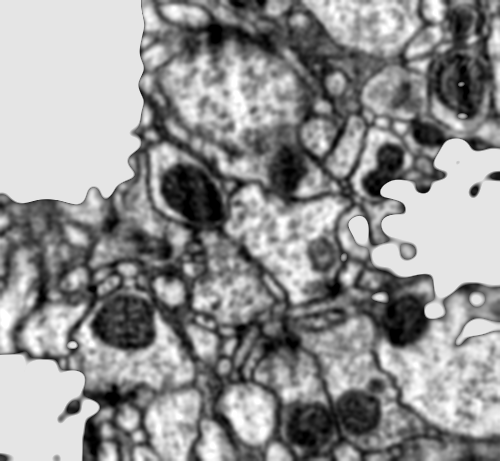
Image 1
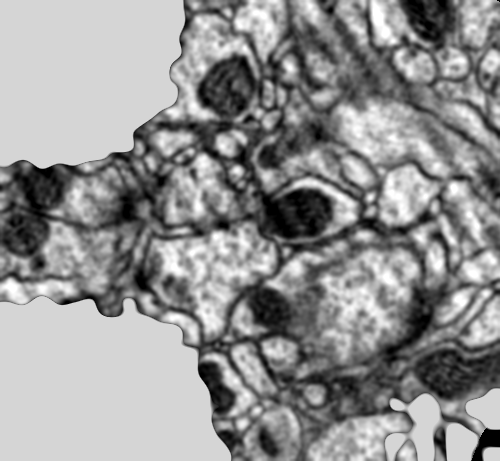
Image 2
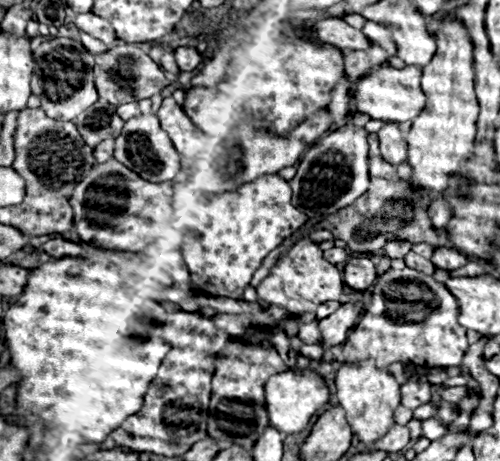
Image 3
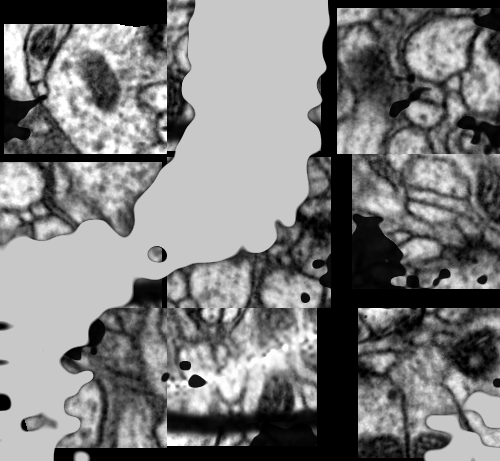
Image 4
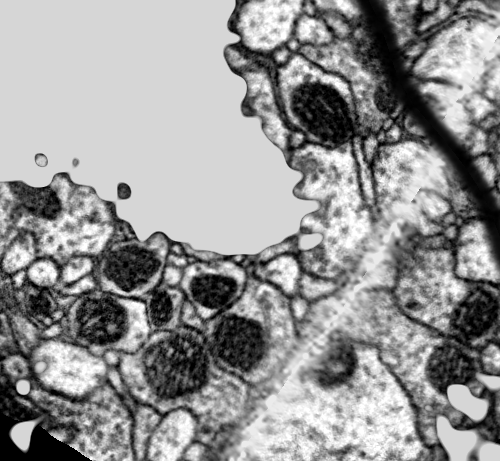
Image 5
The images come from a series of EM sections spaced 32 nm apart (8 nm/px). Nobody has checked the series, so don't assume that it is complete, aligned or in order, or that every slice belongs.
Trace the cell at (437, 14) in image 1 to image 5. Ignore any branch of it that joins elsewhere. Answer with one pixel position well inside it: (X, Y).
(45, 273)

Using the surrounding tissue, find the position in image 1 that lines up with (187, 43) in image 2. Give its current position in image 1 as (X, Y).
(109, 381)

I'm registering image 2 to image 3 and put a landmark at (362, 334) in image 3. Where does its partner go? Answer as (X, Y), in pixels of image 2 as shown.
(178, 111)

